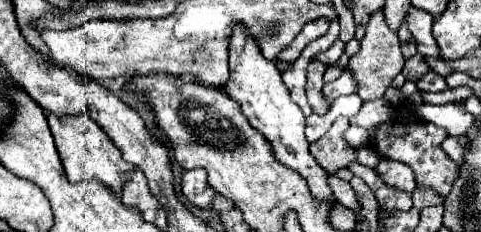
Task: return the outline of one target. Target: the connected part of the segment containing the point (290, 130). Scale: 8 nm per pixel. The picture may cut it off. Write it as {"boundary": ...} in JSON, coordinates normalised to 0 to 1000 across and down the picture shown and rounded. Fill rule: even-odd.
{"boundary":[[[507,108],[486,116],[478,159],[478,341],[470,349],[466,384],[478,427],[495,435],[516,530],[561,608],[574,685],[620,737],[640,780],[640,806],[653,849],[690,866],[690,815],[682,806],[674,728],[653,694],[640,651],[644,616],[632,591],[636,504],[628,470],[603,427],[603,401],[586,349],[586,315],[578,306],[574,272],[553,263],[553,246],[545,246],[536,177],[528,177],[528,159],[516,159],[516,125]]]}

